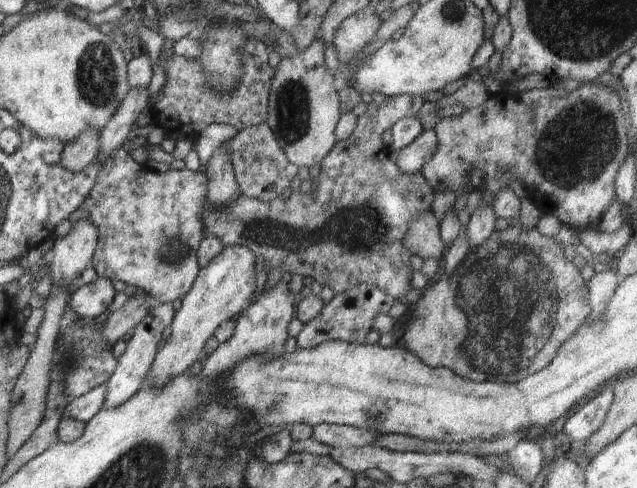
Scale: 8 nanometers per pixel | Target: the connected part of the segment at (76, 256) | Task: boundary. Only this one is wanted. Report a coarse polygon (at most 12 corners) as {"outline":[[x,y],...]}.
{"outline":[[86,219],[55,238],[52,285],[69,289],[91,266],[96,227]]}

